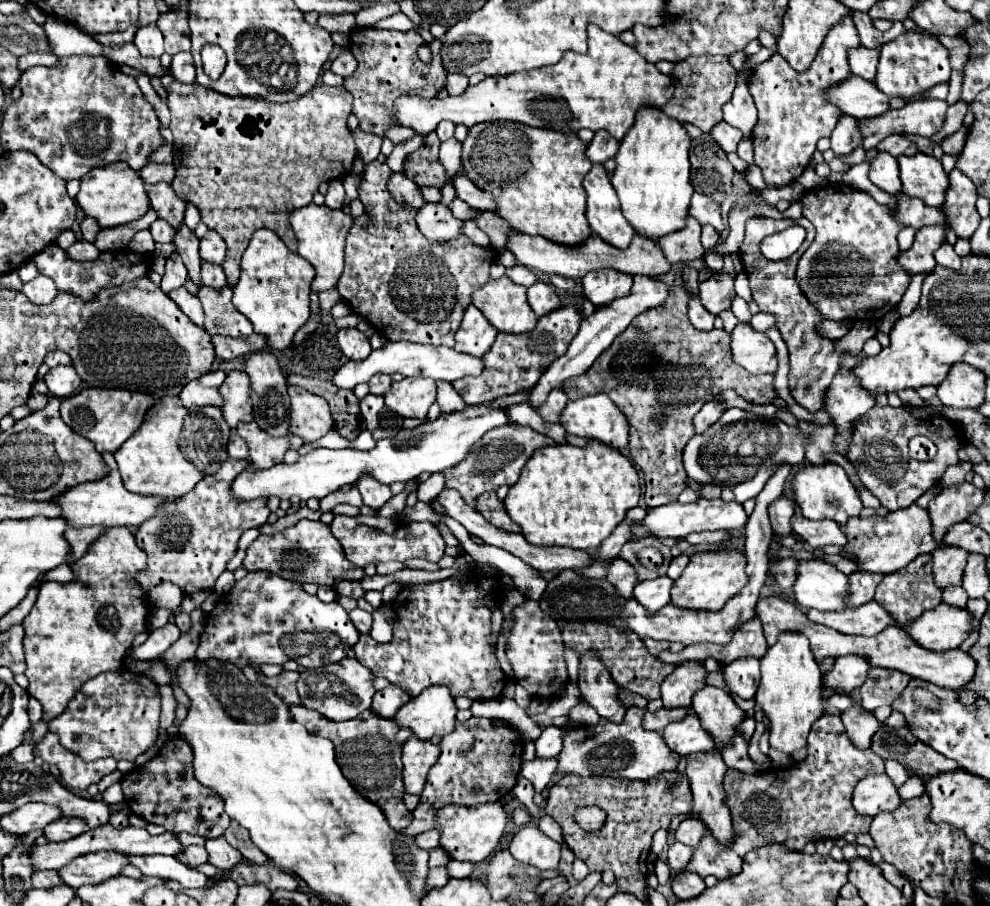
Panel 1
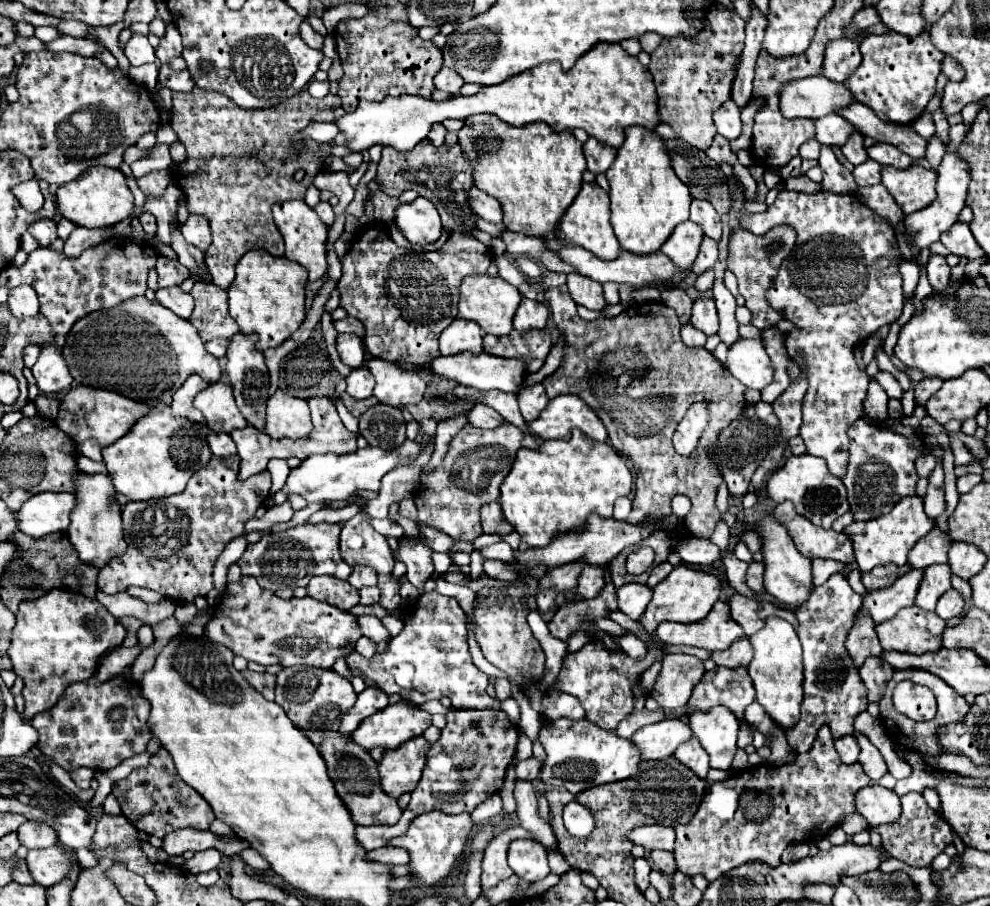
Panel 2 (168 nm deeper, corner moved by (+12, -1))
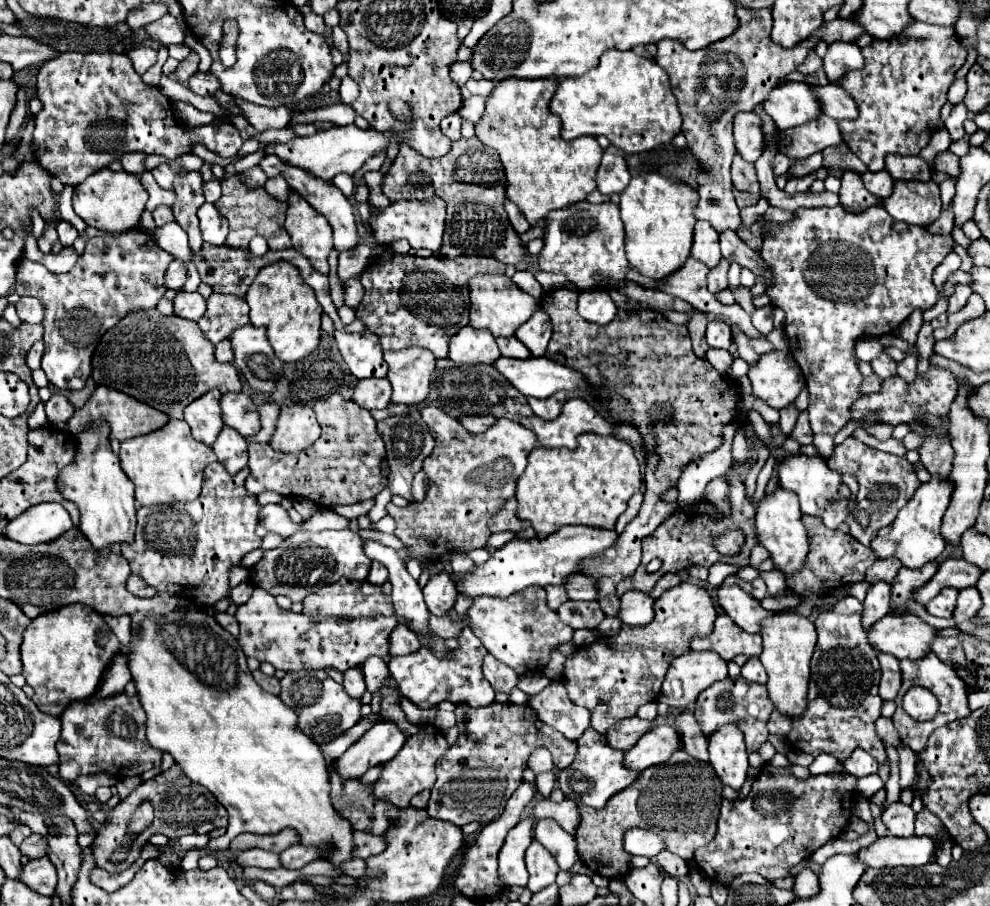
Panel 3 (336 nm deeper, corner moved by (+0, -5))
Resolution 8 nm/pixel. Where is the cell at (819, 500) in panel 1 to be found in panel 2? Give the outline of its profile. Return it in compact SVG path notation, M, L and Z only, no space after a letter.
M811 454L789 456L787 462L781 468L777 468L769 478L767 492L775 502L785 502L785 500L793 502L795 512L799 512L801 516L807 516L807 520L823 528L831 528L831 524L849 510L843 482L829 474L823 458L817 458Z

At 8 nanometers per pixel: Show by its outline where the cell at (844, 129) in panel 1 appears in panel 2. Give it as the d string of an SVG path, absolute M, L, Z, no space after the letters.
M827 144L821 146L819 166L823 170L823 182L821 182L823 190L835 192L835 194L839 194L839 192L853 194L857 190L853 174L837 160L837 156L831 150L831 146L827 146Z

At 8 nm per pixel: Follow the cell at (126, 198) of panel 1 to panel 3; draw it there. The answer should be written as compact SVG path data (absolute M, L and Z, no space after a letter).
M107 168L91 174L85 182L75 186L73 208L85 220L87 226L105 232L125 232L139 226L139 216L145 210L147 190L137 176L129 172L111 172Z

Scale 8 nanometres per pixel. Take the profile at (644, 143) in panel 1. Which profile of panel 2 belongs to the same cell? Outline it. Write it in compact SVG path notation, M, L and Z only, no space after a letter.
M627 128L625 142L617 148L615 164L605 172L611 198L611 226L623 250L651 254L661 248L677 224L689 218L689 188L675 176L665 140L647 128Z

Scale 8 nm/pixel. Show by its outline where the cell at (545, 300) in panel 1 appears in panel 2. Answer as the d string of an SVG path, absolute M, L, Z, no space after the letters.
M523 298L513 318L513 328L519 332L527 332L531 328L545 328L547 320L549 320L549 310L543 302Z

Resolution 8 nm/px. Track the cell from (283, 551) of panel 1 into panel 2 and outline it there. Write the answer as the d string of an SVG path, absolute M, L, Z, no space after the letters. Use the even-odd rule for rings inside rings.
M303 524L289 528L277 536L265 534L257 544L247 546L247 550L237 560L237 564L241 566L243 574L257 576L259 580L269 580L273 590L287 586L291 588L307 586L313 576L321 576L321 574L347 580L351 576L351 566L345 564L339 554L339 532L341 532L339 524ZM305 558L307 558L307 568L303 568L305 564L299 564L301 568L291 568L297 566L295 564L297 560L305 560Z

